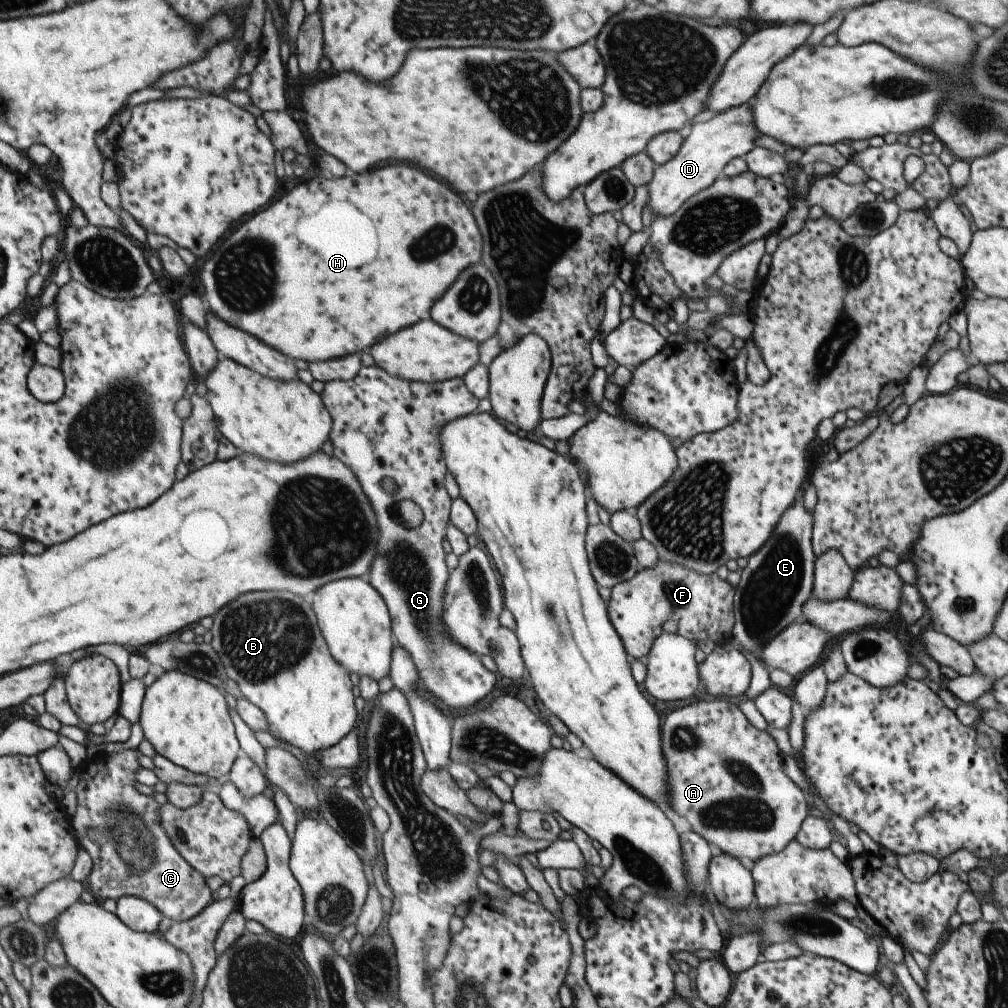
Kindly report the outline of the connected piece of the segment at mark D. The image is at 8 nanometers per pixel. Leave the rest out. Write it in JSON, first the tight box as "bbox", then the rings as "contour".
{"bbox":[645,103,762,216],"contour":[[[748,103],[728,108],[702,123],[693,123],[679,150],[665,164],[657,165],[651,180],[645,185],[652,216],[672,215],[687,198],[706,189],[721,176],[721,169],[729,160],[747,154],[759,136],[762,134],[752,123],[752,110]]]}

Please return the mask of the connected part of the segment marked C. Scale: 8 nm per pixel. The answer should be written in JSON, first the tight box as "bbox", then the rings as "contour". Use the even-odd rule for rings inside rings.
{"bbox":[72,747,216,922],"contour":[[[137,747],[109,754],[96,752],[91,759],[85,758],[79,764],[82,779],[75,787],[77,806],[72,817],[72,825],[78,842],[88,851],[92,859],[88,884],[91,893],[97,899],[112,898],[118,901],[125,895],[133,895],[148,900],[173,922],[186,921],[201,915],[215,901],[216,894],[207,886],[206,876],[187,862],[167,834],[161,820],[162,806],[159,802],[152,796],[141,794],[135,788],[135,782],[138,782],[136,774],[143,768],[140,763],[141,755]]]}

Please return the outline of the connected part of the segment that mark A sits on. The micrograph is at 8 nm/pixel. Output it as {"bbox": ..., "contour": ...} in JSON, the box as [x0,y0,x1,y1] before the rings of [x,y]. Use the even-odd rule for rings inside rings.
{"bbox":[660,700,809,862],"contour":[[[699,700],[692,704],[687,704],[682,708],[673,710],[665,718],[663,726],[660,727],[661,734],[661,752],[665,756],[664,762],[667,764],[668,782],[668,806],[675,814],[685,818],[691,830],[698,834],[706,842],[711,842],[718,846],[723,853],[729,854],[736,859],[746,856],[754,862],[761,859],[763,855],[779,852],[791,839],[797,834],[803,819],[807,816],[809,808],[808,798],[801,789],[782,771],[781,752],[777,743],[771,738],[771,735],[763,730],[756,729],[747,719],[741,710],[729,702],[729,700]]]}

